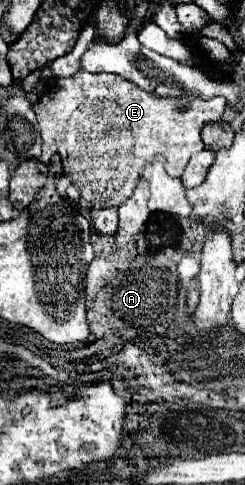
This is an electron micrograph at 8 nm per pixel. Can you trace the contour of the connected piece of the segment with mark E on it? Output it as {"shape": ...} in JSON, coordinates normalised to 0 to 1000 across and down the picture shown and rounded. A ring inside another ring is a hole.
{"shape":[[[331,146],[282,163],[200,163],[184,175],[184,188],[167,192],[159,212],[135,225],[159,249],[159,274],[176,287],[167,332],[200,340],[216,315],[241,315],[249,336],[257,336],[257,361],[290,369],[331,410],[347,414],[331,419],[322,410],[314,423],[355,427],[355,431],[429,431],[429,427],[502,423],[543,402],[543,390],[584,348],[608,336],[624,336],[649,320],[673,324],[673,353],[698,365],[739,365],[780,320],[837,307],[829,287],[820,287],[829,258],[894,254],[910,245],[918,204],[878,200],[878,204],[837,208],[837,204],[796,200],[755,229],[722,229],[706,204],[633,200],[486,155]]]}

